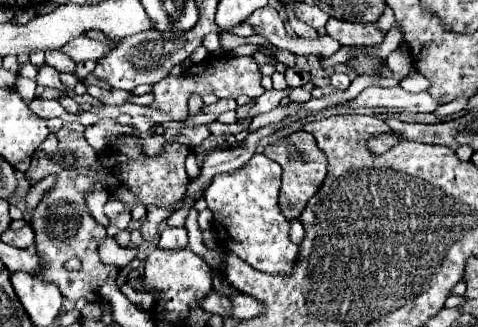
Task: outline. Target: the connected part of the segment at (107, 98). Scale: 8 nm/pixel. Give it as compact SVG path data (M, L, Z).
M78 79L80 83L86 85L86 93L90 93L92 97L100 99L104 105L122 105L122 103L128 103L134 93L128 93L128 91L116 91L116 89L100 89L96 85L90 85L86 83L86 79Z

